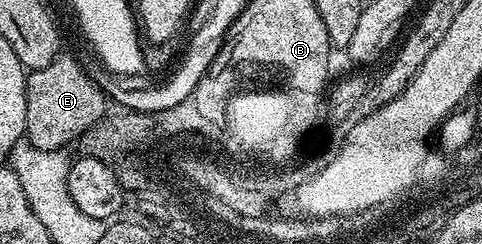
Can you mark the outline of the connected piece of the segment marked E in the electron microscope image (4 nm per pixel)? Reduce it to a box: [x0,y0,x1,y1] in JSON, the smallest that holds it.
[25,54,108,152]

